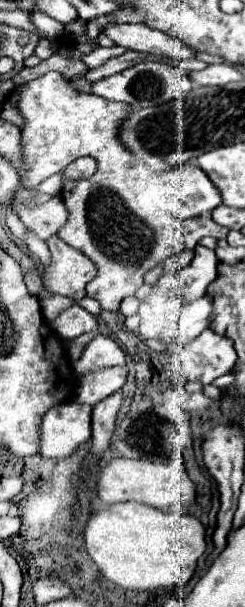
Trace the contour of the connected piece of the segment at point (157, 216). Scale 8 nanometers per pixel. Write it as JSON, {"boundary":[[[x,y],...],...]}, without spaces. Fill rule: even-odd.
{"boundary":[[[48,72],[46,76],[32,80],[24,86],[20,92],[18,108],[24,116],[24,128],[22,128],[22,160],[24,160],[24,174],[22,184],[26,188],[38,186],[46,172],[60,172],[64,170],[76,156],[92,156],[98,162],[98,170],[92,178],[80,180],[80,182],[68,182],[62,190],[62,200],[68,210],[66,224],[58,230],[58,236],[70,244],[72,248],[78,248],[82,254],[86,254],[96,266],[98,274],[96,278],[86,286],[86,292],[90,298],[98,300],[104,310],[118,312],[120,302],[128,296],[134,296],[136,290],[144,284],[144,274],[152,270],[156,264],[166,260],[168,256],[174,256],[182,252],[184,248],[194,248],[200,238],[214,236],[214,238],[226,238],[228,230],[220,224],[214,224],[210,216],[202,218],[188,218],[178,220],[168,208],[168,202],[162,198],[162,190],[156,184],[156,176],[166,170],[152,170],[148,164],[144,164],[138,156],[132,156],[120,142],[118,142],[118,126],[126,118],[126,114],[132,114],[136,108],[104,100],[94,94],[82,94],[70,88],[70,82],[62,78],[58,72]]]}

